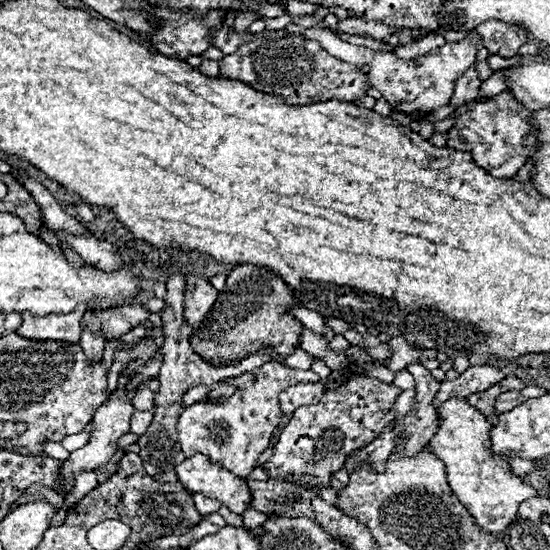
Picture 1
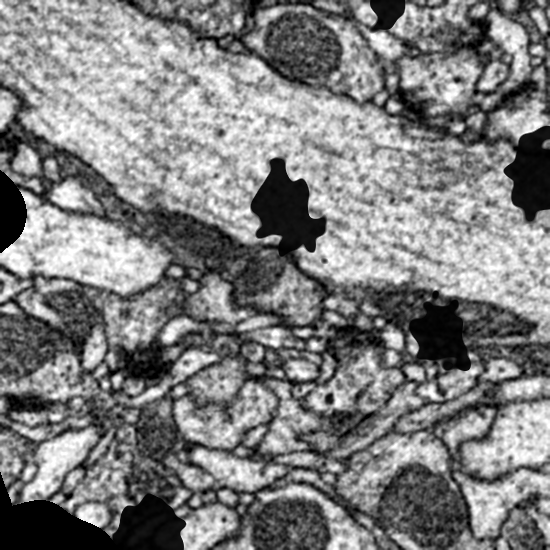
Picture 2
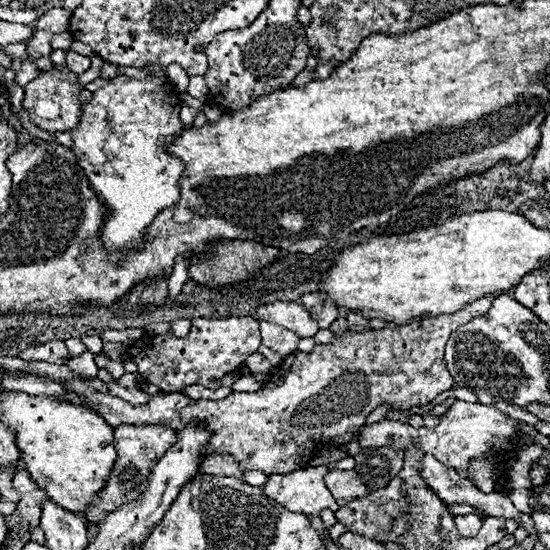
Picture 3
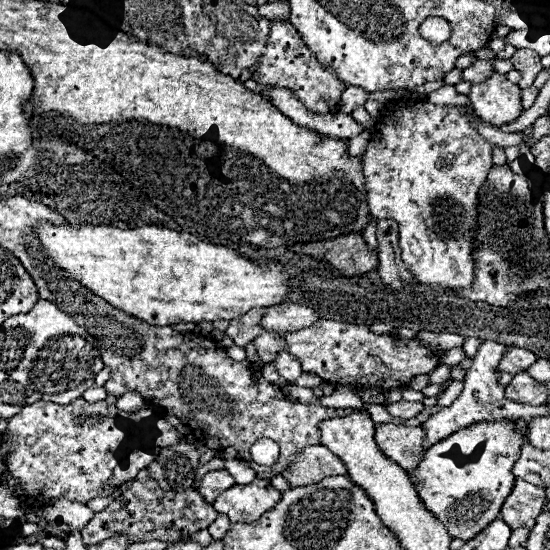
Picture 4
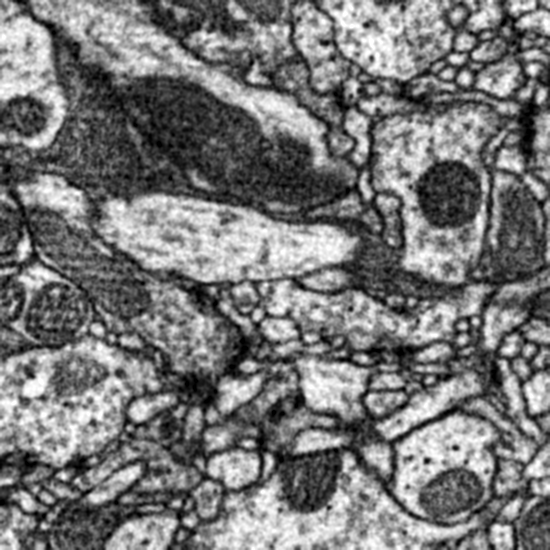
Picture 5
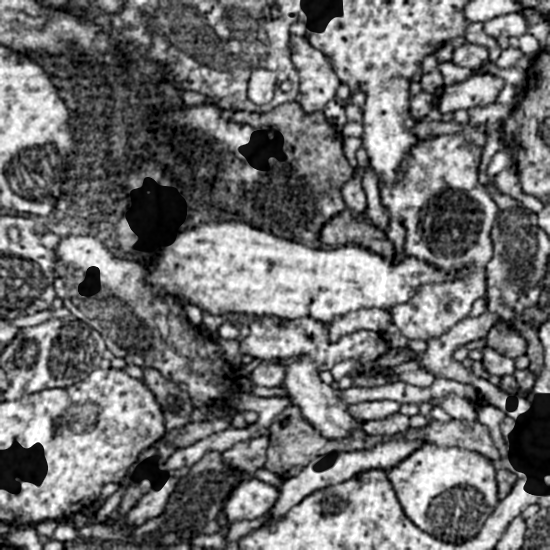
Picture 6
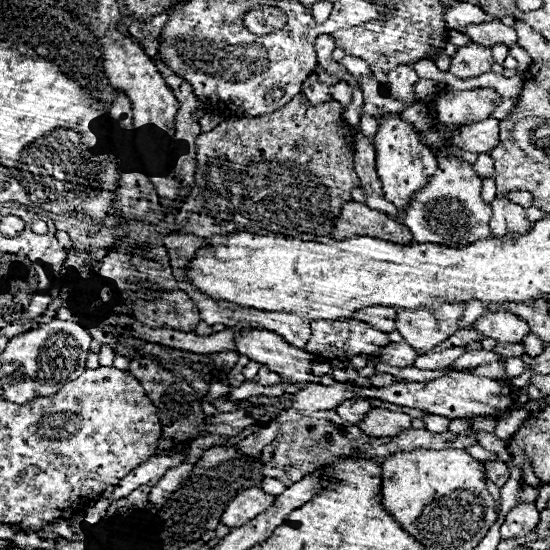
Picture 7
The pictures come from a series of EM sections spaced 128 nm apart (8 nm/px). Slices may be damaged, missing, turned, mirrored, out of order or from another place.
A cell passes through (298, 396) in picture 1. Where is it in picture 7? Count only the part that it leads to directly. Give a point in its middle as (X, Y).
(265, 378)

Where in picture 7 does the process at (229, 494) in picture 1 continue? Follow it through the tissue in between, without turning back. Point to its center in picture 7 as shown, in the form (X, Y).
(249, 504)

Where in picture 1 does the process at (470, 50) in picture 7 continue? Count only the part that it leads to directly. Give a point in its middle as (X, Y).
(467, 89)

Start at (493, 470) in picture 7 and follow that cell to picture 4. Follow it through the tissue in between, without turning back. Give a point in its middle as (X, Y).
(520, 510)

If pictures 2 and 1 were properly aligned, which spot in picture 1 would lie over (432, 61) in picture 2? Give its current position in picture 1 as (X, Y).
(413, 66)

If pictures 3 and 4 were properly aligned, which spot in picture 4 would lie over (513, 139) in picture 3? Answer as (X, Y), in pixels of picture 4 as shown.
(44, 138)

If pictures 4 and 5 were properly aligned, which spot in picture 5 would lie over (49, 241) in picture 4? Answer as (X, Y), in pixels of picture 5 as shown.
(45, 197)

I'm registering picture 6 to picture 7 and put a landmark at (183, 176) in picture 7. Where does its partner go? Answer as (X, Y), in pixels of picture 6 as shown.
(187, 169)

